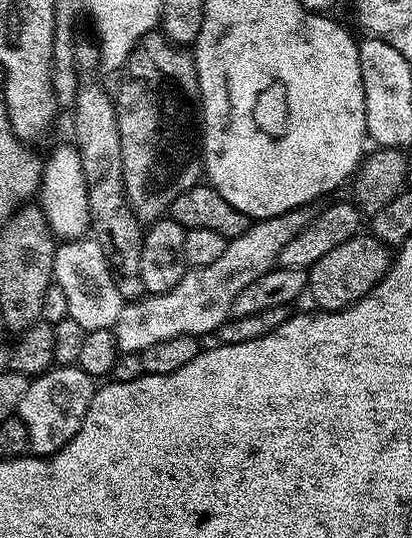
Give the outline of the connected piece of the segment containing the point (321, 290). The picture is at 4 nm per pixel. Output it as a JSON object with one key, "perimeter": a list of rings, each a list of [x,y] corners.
{"perimeter":[[[357,235],[346,239],[342,247],[334,247],[314,263],[306,273],[306,289],[316,300],[315,308],[320,311],[345,309],[355,301],[367,297],[371,289],[388,274],[392,266],[394,253],[389,246],[383,245],[377,237]]]}

